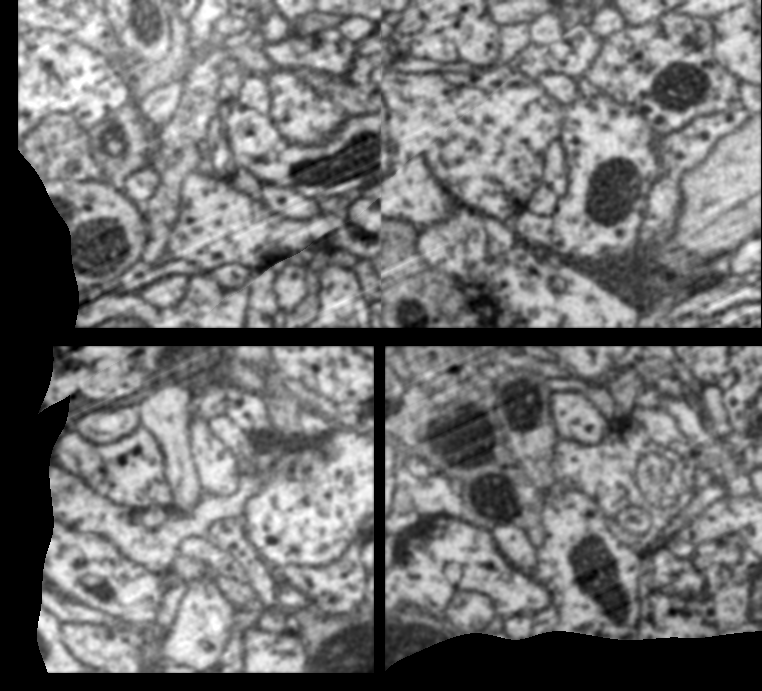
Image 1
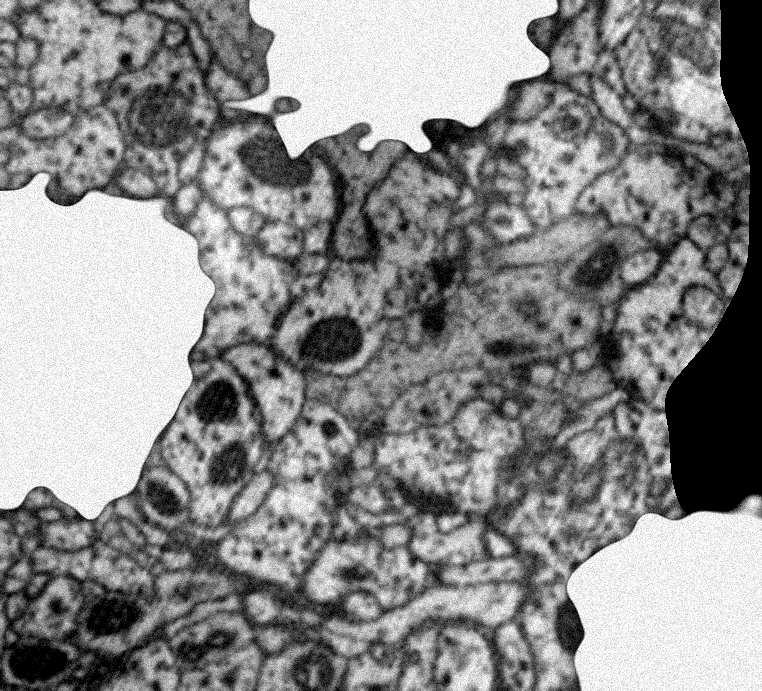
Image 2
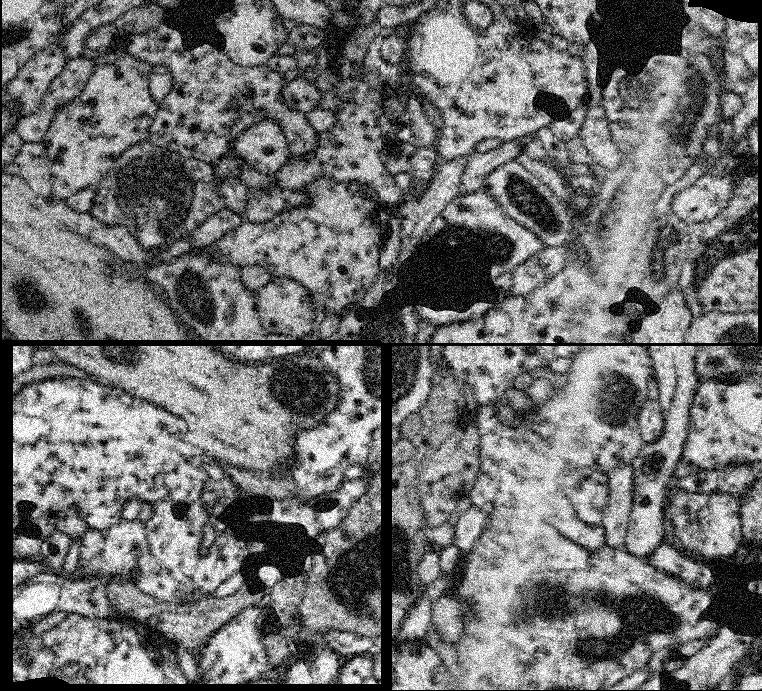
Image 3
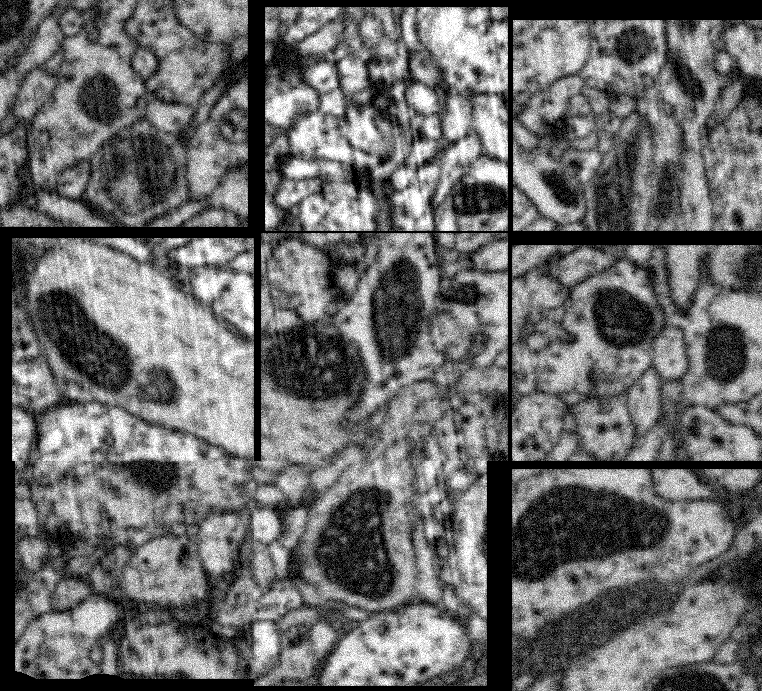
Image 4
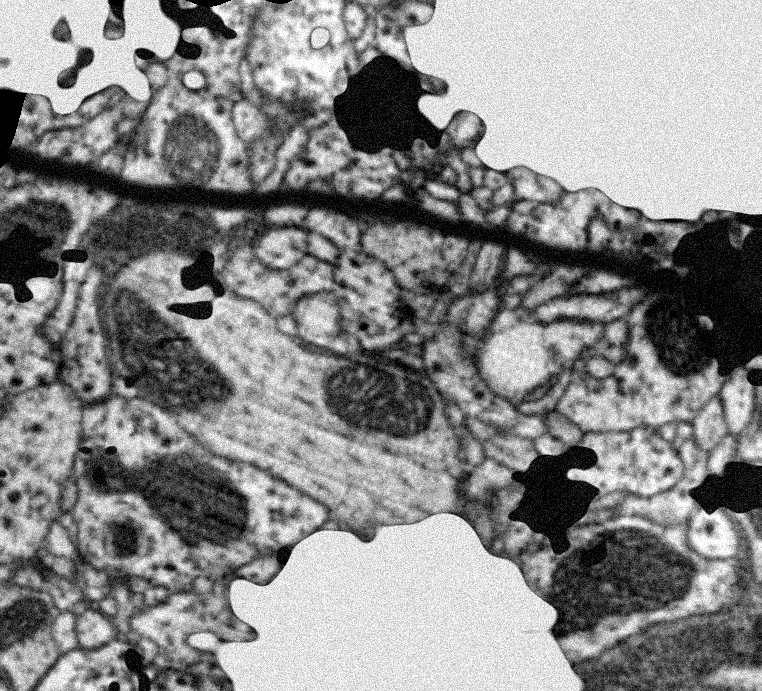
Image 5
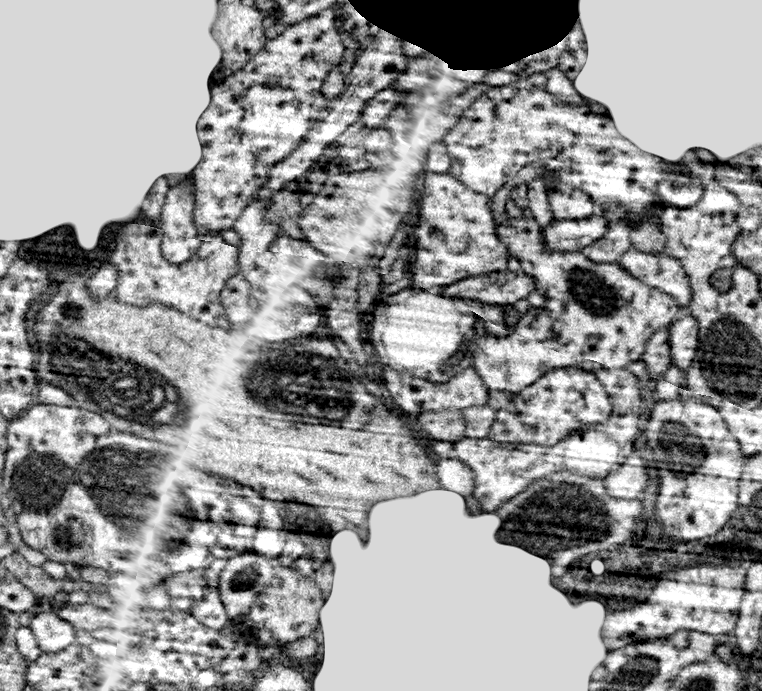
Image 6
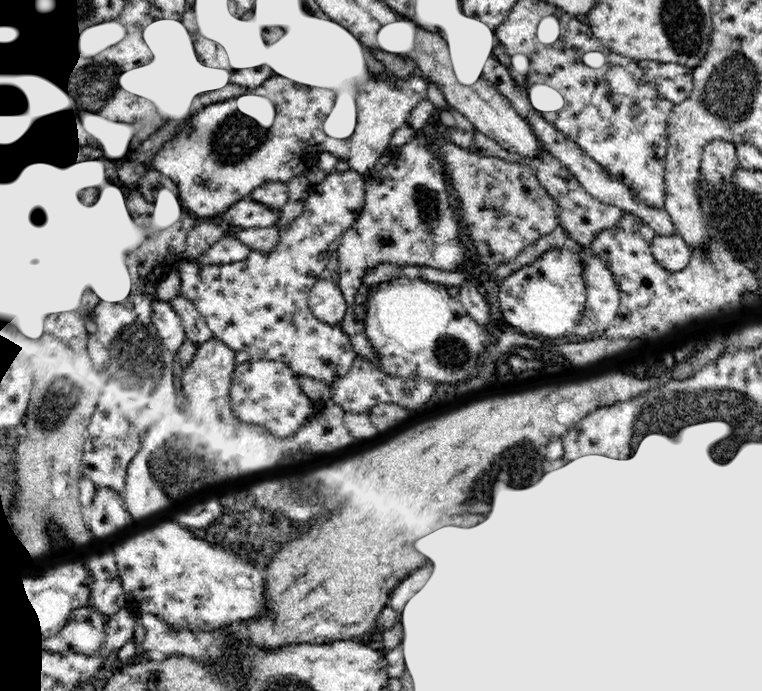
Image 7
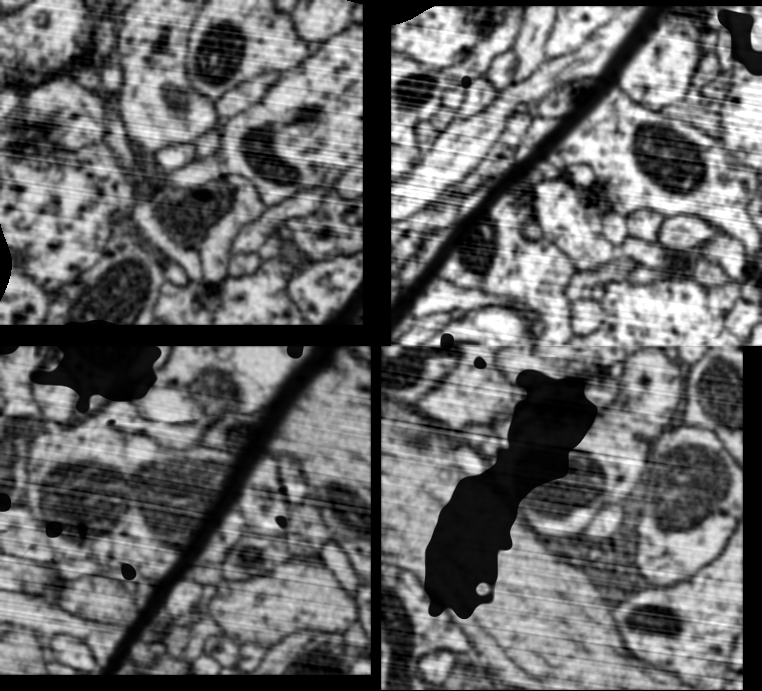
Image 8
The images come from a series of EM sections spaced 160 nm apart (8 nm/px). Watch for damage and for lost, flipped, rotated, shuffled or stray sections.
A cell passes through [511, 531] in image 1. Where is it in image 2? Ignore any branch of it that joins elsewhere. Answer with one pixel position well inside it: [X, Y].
[637, 268]

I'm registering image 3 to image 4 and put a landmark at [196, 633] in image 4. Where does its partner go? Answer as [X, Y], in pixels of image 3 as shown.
[135, 625]

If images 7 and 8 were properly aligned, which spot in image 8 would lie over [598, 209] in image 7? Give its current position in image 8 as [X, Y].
[322, 223]

